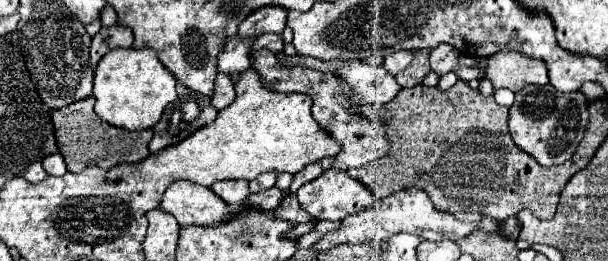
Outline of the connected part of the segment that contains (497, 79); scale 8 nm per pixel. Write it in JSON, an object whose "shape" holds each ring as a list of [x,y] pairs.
{"shape":[[[497,52],[497,54],[487,58],[485,78],[491,80],[493,90],[507,88],[511,92],[519,92],[527,84],[537,84],[537,86],[547,84],[547,68],[545,68],[545,64],[541,60],[529,60],[525,56],[519,56],[519,52]]]}

